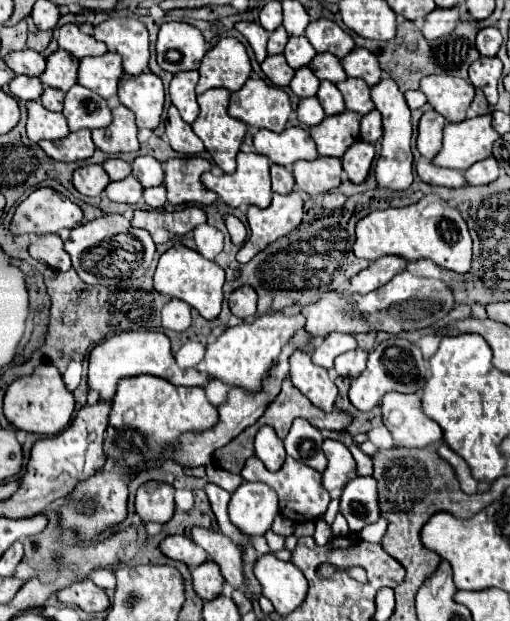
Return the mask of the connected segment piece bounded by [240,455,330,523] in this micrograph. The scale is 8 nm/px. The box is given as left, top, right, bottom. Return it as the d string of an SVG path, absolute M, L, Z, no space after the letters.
M252 455L242 473L240 473L246 481L260 481L260 483L266 483L268 487L272 487L276 493L278 493L278 499L280 499L280 513L286 517L286 519L292 519L294 523L302 523L302 521L314 521L318 517L322 517L328 509L328 501L330 501L330 495L328 491L324 489L324 485L320 485L320 479L322 479L322 473L316 473L316 469L308 469L304 463L292 459L292 457L286 457L284 465L278 469L278 471L268 471L266 465L256 457Z

